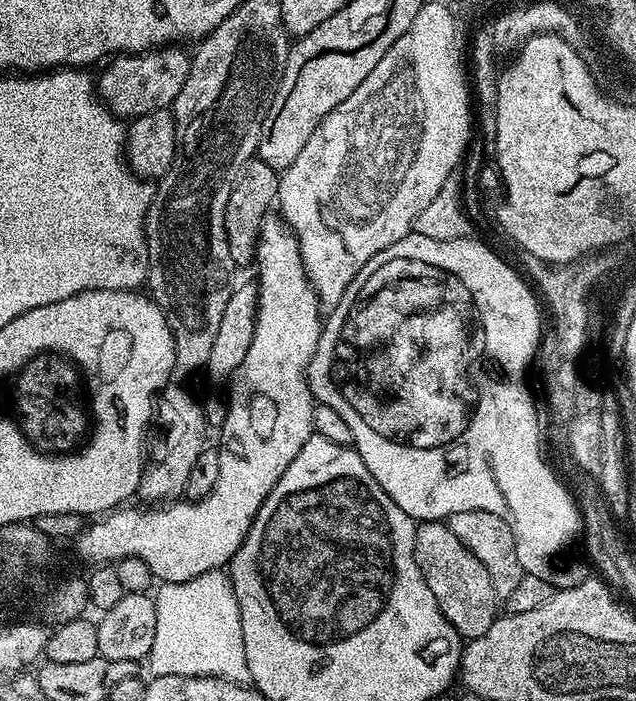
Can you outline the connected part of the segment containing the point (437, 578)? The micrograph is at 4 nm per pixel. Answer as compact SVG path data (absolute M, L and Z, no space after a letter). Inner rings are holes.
M429 520L417 527L416 561L422 570L422 578L426 578L426 586L430 586L434 598L438 598L438 610L442 610L450 626L454 626L454 630L465 641L482 638L482 634L490 630L498 615L498 597L494 590L494 582L490 582L490 574L486 574L486 566L482 566L482 562L474 558L474 554L470 554L470 550L462 546L462 542L458 542L457 535L454 534L454 530L448 528L447 523L438 520Z

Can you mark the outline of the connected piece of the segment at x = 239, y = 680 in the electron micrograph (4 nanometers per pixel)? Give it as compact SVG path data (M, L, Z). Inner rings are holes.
M215 568L209 572L197 572L189 575L184 580L176 580L173 584L164 584L155 589L154 599L156 602L156 613L158 614L158 627L154 629L154 646L150 650L146 664L152 667L151 675L157 676L217 676L223 680L229 680L235 684L248 684L250 681L250 670L246 666L246 646L242 642L242 614L240 613L240 600L234 594L232 577L227 571Z

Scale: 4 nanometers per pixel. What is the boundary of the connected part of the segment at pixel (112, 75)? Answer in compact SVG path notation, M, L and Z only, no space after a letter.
M161 46L152 48L149 52L130 52L113 55L111 57L112 64L105 63L103 65L103 68L105 67L104 73L98 76L98 79L95 81L100 101L115 116L119 116L125 122L137 120L142 114L150 114L154 110L171 109L174 98L178 98L178 94L190 74L190 66L192 65L191 55L187 51L184 53L180 48L183 47Z

